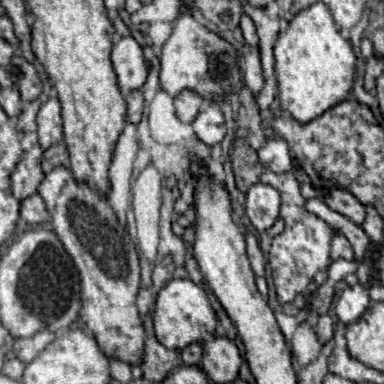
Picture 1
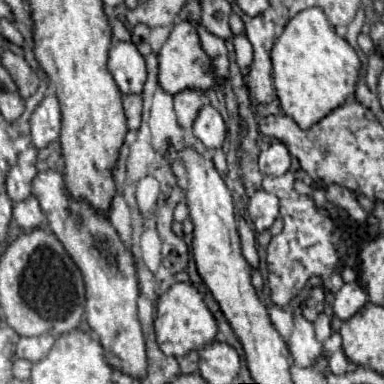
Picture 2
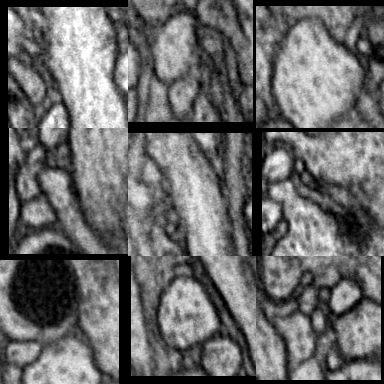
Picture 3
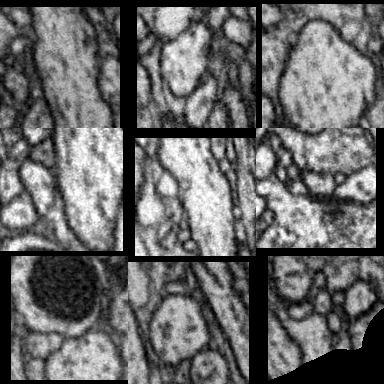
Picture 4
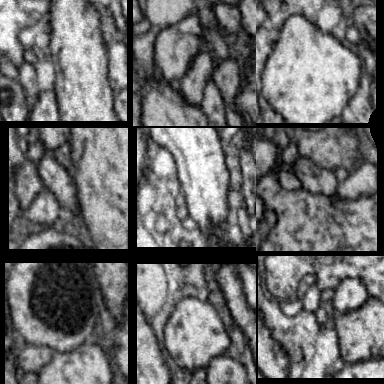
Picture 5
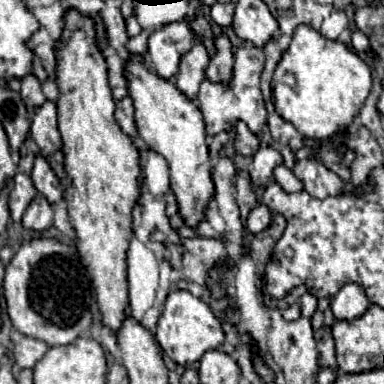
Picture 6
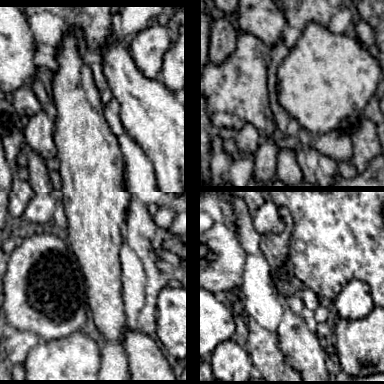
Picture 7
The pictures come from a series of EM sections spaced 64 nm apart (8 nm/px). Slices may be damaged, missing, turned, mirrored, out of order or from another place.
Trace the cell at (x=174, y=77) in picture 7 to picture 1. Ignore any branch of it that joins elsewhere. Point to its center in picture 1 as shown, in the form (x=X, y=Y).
(x=188, y=103)

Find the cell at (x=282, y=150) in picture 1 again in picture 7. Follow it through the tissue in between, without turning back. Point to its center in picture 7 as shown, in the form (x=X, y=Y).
(x=266, y=158)

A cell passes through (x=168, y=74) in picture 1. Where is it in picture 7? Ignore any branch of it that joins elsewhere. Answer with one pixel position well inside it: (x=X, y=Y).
(x=148, y=47)

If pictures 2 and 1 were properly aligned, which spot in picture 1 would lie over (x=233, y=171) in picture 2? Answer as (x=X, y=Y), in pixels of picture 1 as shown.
(x=230, y=167)

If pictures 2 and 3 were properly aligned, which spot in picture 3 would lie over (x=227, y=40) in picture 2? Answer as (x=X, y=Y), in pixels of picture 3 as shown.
(x=223, y=33)

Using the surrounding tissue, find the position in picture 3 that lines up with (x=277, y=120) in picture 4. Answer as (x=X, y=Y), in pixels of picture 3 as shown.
(x=270, y=115)

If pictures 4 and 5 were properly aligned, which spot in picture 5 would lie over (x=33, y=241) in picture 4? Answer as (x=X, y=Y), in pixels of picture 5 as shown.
(x=54, y=235)

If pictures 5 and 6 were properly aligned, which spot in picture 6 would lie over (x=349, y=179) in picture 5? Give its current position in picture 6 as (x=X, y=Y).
(x=356, y=184)

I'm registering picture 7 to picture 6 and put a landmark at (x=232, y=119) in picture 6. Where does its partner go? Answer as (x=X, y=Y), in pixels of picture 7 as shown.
(x=238, y=111)

